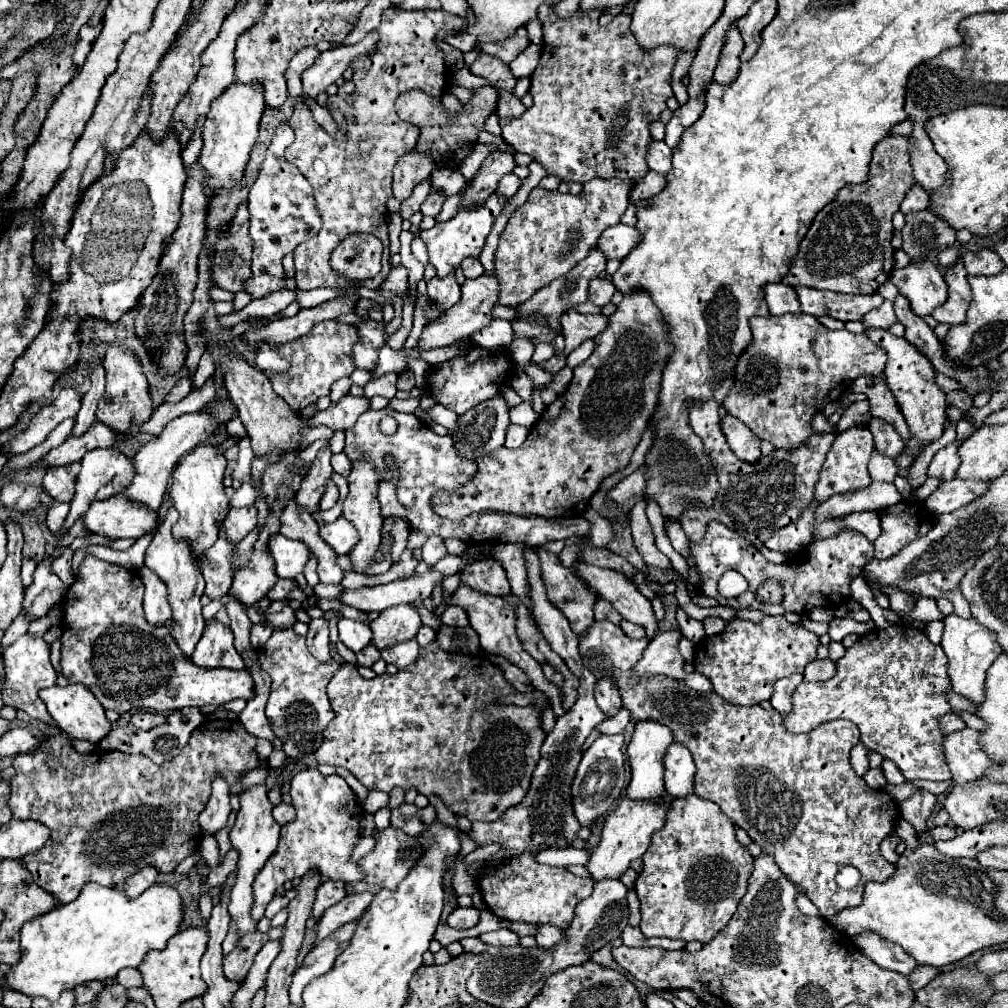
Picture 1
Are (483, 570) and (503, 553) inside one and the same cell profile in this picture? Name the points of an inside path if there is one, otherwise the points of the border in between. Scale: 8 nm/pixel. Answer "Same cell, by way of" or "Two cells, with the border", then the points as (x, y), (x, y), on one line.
Two cells, with the border (488, 555), (491, 558), (493, 558), (493, 560), (496, 560), (499, 564), (501, 564), (501, 566), (505, 569), (512, 593)

